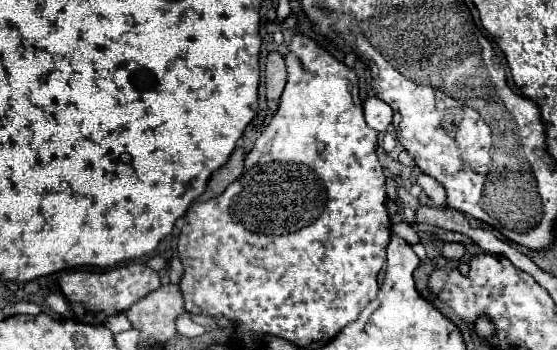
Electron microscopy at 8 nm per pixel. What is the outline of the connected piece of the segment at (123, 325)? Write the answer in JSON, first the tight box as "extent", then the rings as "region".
{"extent":[105,314,131,334],"region":[[[115,314],[115,316],[107,318],[105,326],[107,326],[113,334],[119,334],[119,332],[125,332],[125,330],[131,328],[131,324],[129,324],[129,320],[127,320],[125,314]]]}

